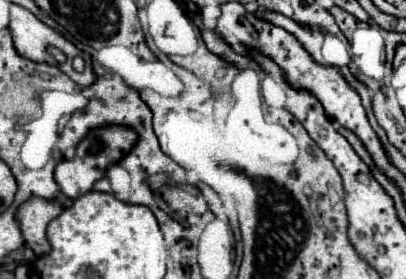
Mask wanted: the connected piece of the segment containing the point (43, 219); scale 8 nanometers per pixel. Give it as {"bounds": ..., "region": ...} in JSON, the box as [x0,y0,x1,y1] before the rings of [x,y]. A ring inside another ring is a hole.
{"bounds":[16,197,64,257],"region":[[[32,197],[18,209],[16,217],[20,221],[20,229],[26,239],[26,245],[30,245],[30,249],[38,257],[46,255],[50,251],[50,243],[46,239],[46,227],[62,211],[64,211],[64,207],[60,203],[52,203],[52,201],[40,199],[40,197]]]}

